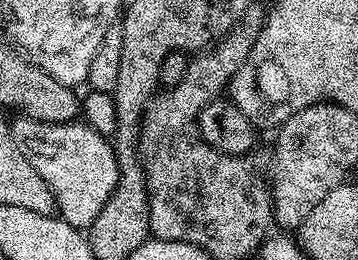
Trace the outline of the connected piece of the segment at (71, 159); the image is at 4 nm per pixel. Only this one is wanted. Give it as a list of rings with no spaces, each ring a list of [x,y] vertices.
[[[67,122],[63,123],[63,131],[55,135],[59,139],[59,151],[51,151],[51,159],[47,159],[46,185],[52,190],[54,205],[59,206],[58,214],[73,229],[90,228],[91,222],[104,214],[103,206],[112,201],[119,181],[119,168],[116,164],[116,152],[109,142],[95,143],[91,135],[87,135],[87,127],[83,131],[67,131]]]

